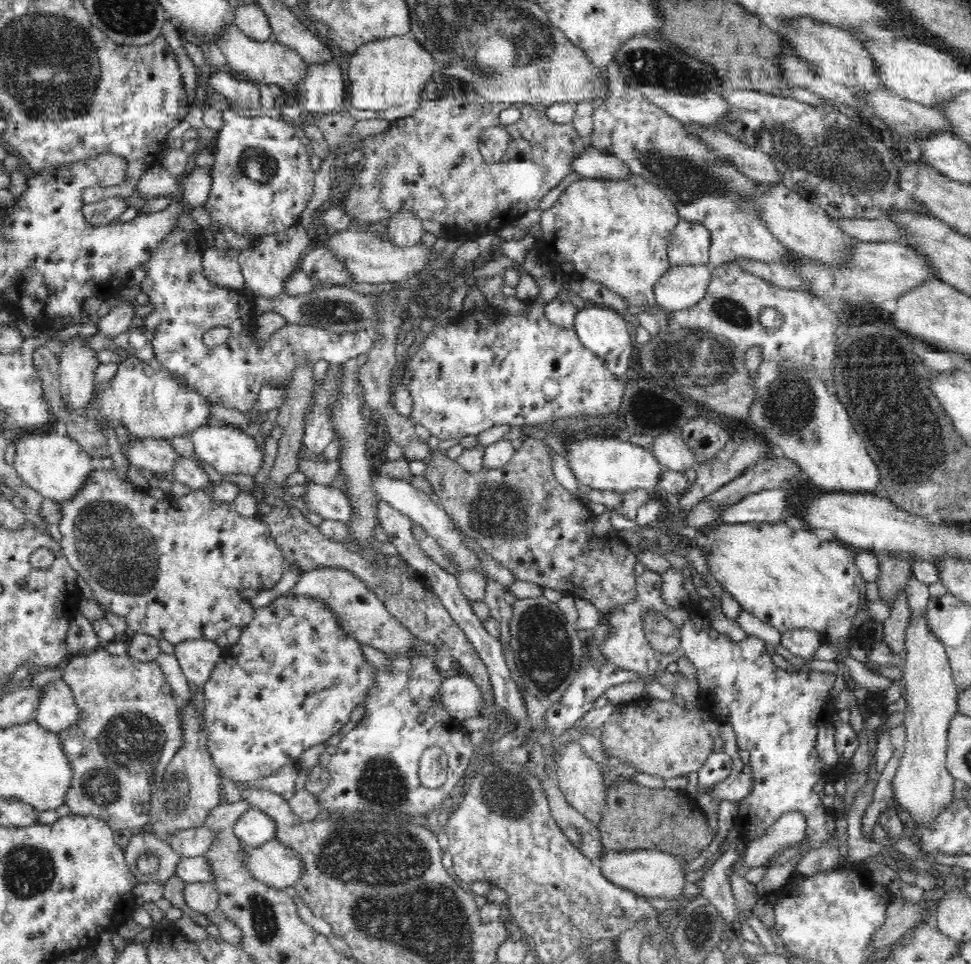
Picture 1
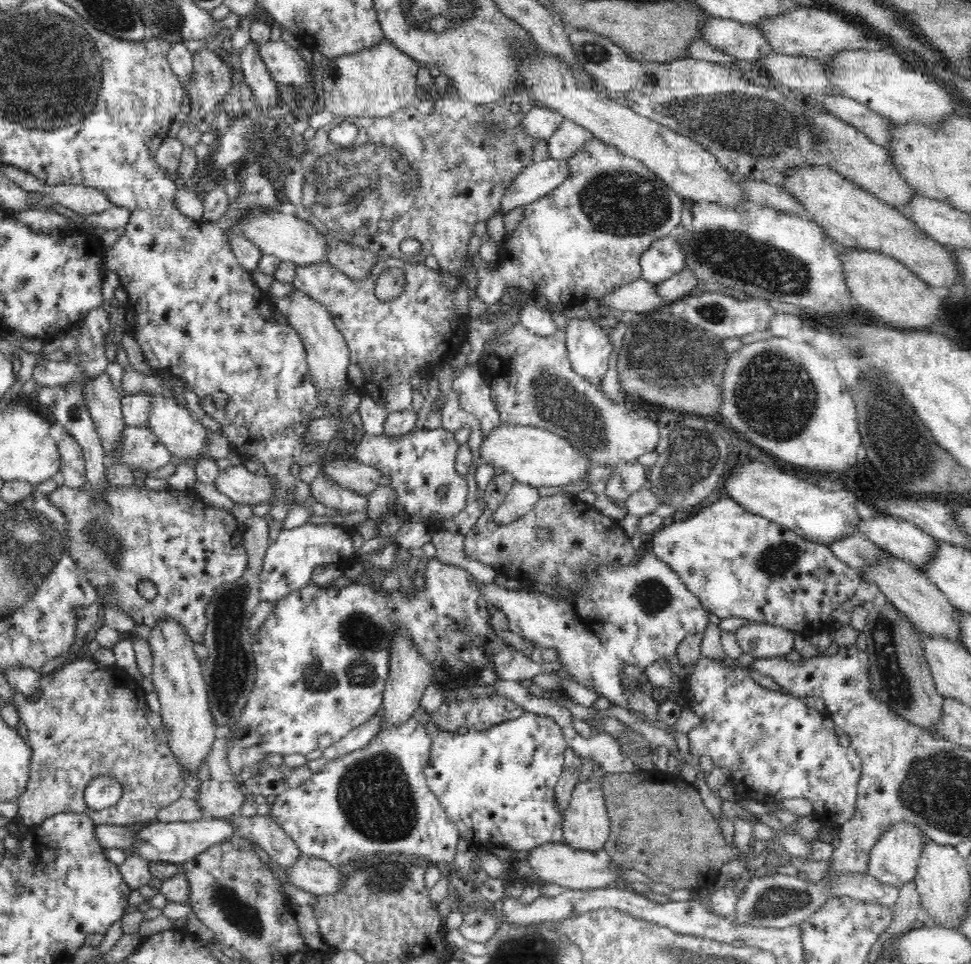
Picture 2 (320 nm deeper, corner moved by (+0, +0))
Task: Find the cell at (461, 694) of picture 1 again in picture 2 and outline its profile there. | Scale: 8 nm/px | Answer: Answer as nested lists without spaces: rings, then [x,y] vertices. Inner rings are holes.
[[[382,708],[373,716],[365,725],[360,725],[349,734],[342,737],[330,748],[326,748],[323,756],[328,760],[338,760],[343,756],[352,754],[356,750],[365,748],[374,737],[379,735],[378,726],[380,726],[380,718],[382,718]]]

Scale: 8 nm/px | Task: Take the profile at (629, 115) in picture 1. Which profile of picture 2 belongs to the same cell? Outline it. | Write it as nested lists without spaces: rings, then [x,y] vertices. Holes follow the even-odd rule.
[[[564,119],[558,130],[547,139],[548,158],[557,161],[570,158],[578,148],[583,147],[586,140],[592,138],[595,138],[592,132],[584,132],[574,121]]]

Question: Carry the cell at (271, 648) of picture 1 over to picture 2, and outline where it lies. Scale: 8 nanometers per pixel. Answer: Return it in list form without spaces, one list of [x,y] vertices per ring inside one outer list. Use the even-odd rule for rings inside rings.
[[[430,558],[426,564],[424,582],[423,589],[415,587],[397,592],[384,592],[372,581],[350,583],[343,587],[309,584],[277,600],[265,623],[253,635],[251,645],[256,663],[254,688],[241,717],[228,728],[236,733],[236,740],[228,754],[236,781],[249,780],[271,753],[284,757],[290,754],[306,756],[314,750],[324,752],[376,716],[383,704],[389,677],[389,652],[392,636],[396,632],[407,632],[420,655],[432,666],[428,685],[438,686],[442,691],[452,690],[454,686],[467,686],[468,680],[488,668],[494,669],[498,681],[520,683],[534,678],[536,674],[552,674],[562,667],[558,661],[533,661],[495,633],[483,594],[479,594],[476,581],[467,570]]]

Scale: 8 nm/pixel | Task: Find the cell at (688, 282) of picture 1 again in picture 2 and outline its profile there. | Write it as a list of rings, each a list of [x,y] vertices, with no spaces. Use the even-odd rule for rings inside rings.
[[[639,279],[608,293],[608,296],[597,299],[602,306],[612,309],[630,310],[639,314],[647,313],[668,304],[657,296],[655,286],[646,280]]]

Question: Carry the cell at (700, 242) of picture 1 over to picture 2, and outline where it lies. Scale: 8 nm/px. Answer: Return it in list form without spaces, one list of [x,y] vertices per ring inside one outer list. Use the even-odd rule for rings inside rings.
[[[670,234],[655,240],[651,248],[642,254],[640,260],[642,280],[656,285],[684,269],[683,255],[674,237],[674,234]]]

